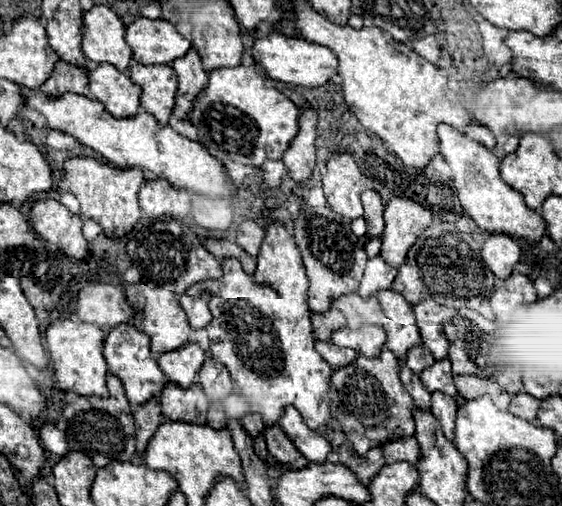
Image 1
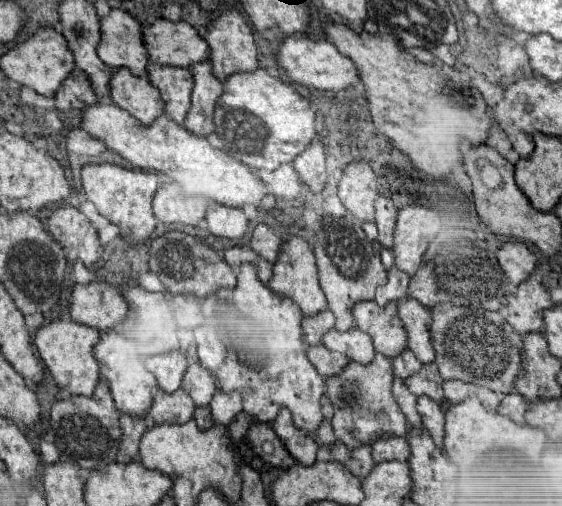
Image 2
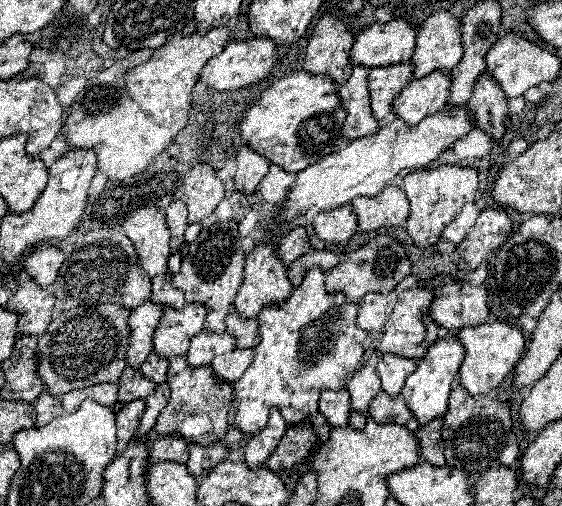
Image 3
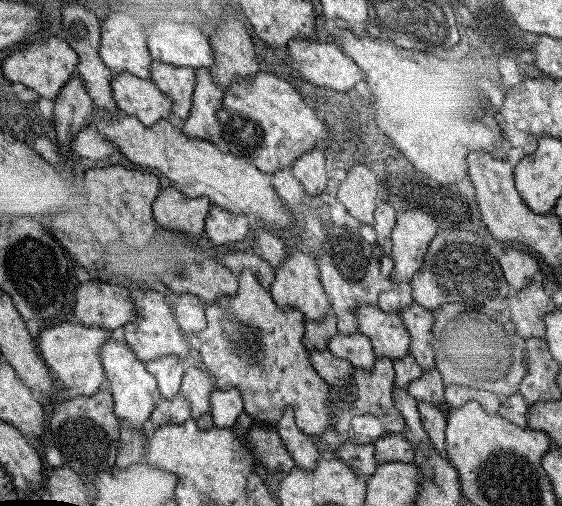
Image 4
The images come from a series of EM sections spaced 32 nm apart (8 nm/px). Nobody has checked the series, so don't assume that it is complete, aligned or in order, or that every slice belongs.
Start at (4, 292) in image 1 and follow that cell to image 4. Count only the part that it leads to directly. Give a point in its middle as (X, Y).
(14, 340)

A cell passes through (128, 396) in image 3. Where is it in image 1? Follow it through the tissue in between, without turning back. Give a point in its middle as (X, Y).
(440, 378)

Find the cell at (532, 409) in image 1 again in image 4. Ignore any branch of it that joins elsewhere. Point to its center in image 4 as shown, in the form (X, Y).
(514, 409)

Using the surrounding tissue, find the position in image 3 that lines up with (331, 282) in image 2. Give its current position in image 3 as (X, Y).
(230, 282)

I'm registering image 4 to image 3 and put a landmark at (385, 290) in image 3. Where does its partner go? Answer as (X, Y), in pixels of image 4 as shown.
(176, 290)

